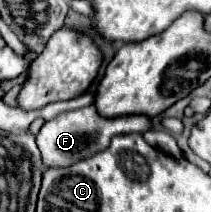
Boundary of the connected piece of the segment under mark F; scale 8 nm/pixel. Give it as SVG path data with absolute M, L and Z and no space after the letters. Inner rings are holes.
M90 105L90 107L60 113L54 119L46 121L44 127L38 131L38 147L46 167L62 167L62 165L66 167L106 149L114 135L144 133L148 129L150 129L150 121L144 115L122 115L122 117L106 119L96 111L94 105Z

